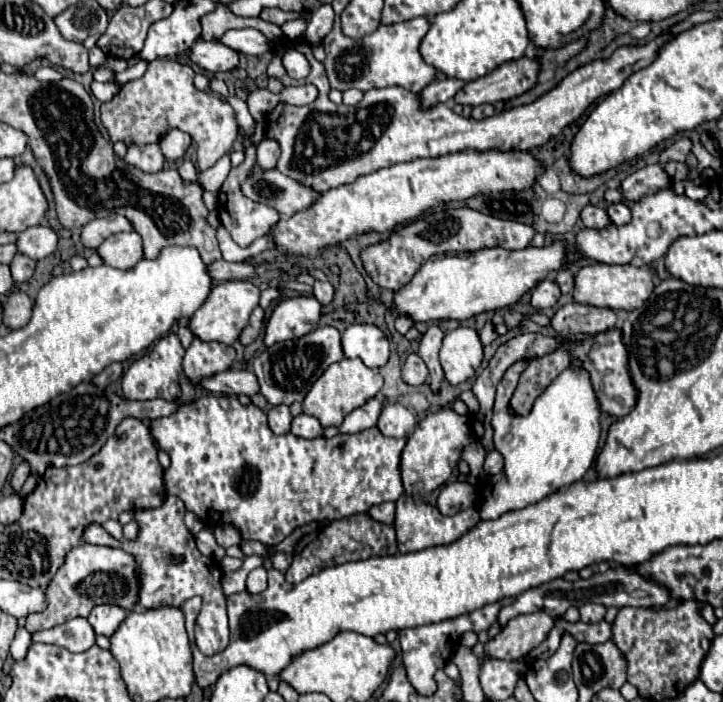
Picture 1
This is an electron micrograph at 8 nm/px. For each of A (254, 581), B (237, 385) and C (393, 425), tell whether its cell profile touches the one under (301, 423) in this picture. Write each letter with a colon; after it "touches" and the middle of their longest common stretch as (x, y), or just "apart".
A: apart
B: apart
C: apart

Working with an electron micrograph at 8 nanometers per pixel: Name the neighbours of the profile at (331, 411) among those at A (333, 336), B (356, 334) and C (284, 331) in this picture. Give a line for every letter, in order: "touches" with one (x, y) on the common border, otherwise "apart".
A: touches (319, 377)
B: touches (362, 362)
C: apart

